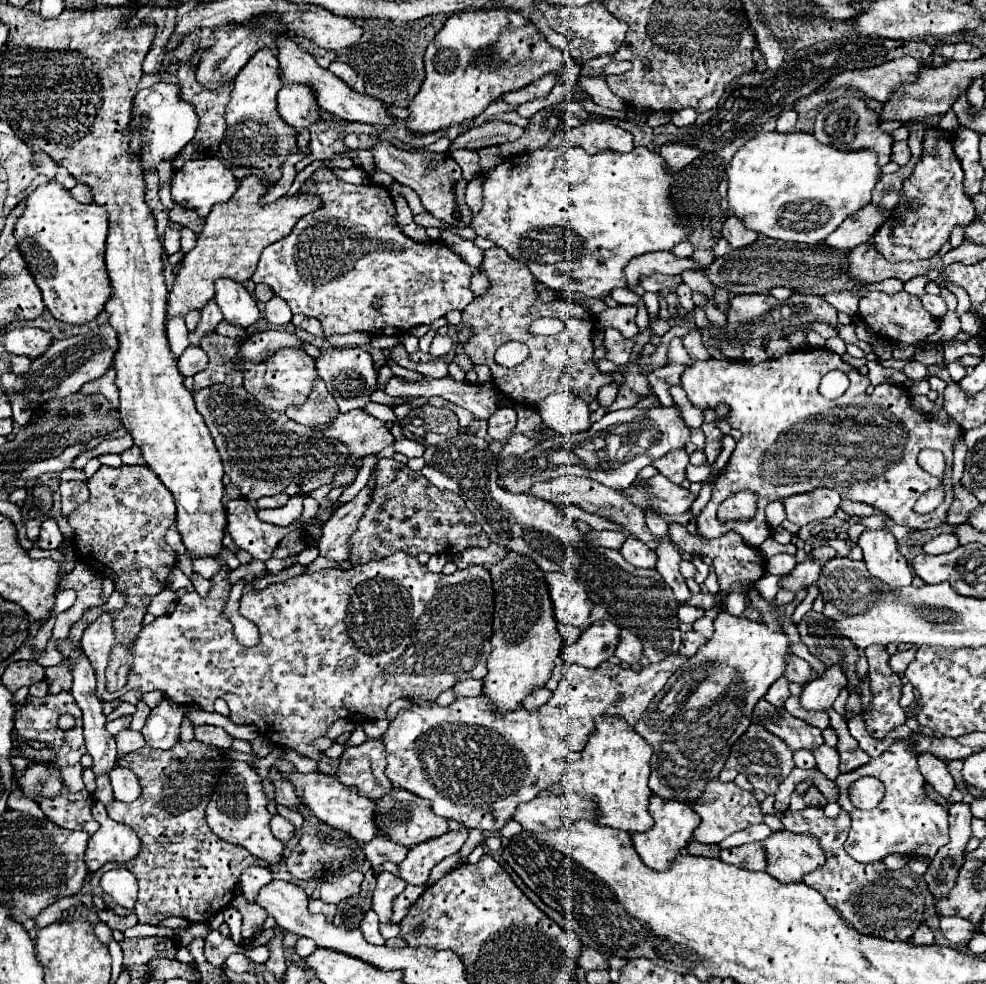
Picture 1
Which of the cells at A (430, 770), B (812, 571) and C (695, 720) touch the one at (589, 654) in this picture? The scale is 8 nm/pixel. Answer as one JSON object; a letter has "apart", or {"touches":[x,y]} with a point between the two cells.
{"A":{"touches":[586,667]},"B":"apart","C":"apart"}

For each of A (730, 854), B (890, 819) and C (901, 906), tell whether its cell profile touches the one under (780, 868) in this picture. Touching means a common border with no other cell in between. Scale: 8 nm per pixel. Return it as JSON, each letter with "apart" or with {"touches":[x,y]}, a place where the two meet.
{"A":{"touches":[765,854]},"B":"apart","C":{"touches":[819,844]}}

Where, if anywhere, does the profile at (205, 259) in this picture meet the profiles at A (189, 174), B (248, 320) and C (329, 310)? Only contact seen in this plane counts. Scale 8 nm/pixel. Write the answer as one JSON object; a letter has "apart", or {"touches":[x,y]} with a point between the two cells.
{"A":{"touches":[222,202]},"B":{"touches":[227,278]},"C":{"touches":[290,230]}}

